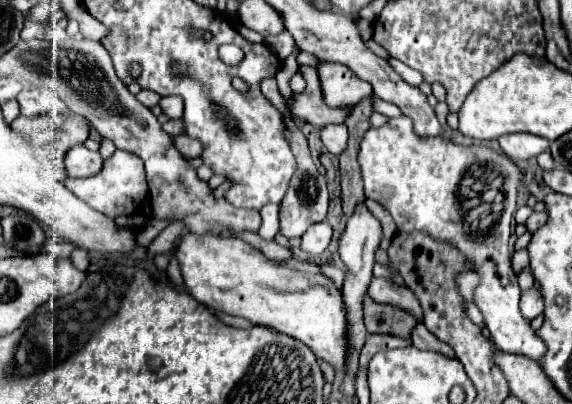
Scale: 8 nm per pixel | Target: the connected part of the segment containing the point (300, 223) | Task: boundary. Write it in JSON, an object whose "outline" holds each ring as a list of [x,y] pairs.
{"outline":[[[266,78],[262,82],[262,92],[264,96],[278,108],[278,112],[282,114],[284,120],[284,134],[288,136],[288,142],[292,144],[292,152],[296,156],[296,172],[290,180],[288,192],[280,204],[280,234],[286,238],[300,238],[310,224],[322,222],[328,214],[328,188],[326,188],[326,178],[316,170],[310,150],[308,150],[308,142],[306,136],[300,132],[300,128],[296,126],[296,122],[292,120],[292,116],[288,116],[288,102],[280,96],[276,80],[274,78]]]}

